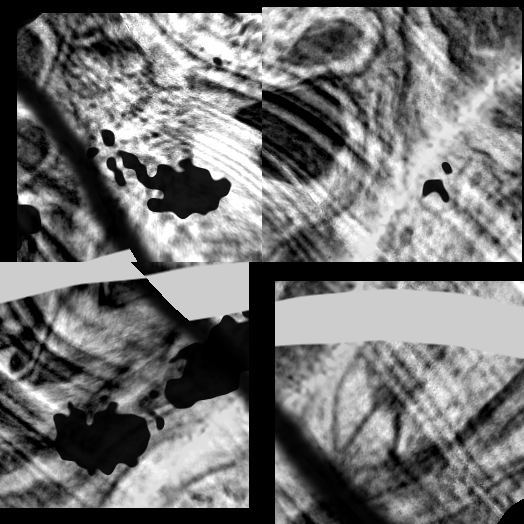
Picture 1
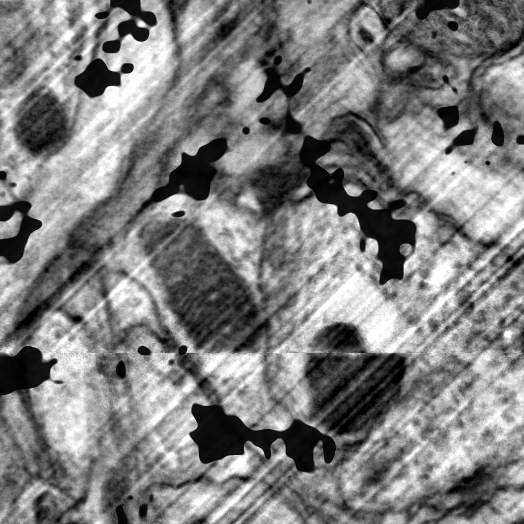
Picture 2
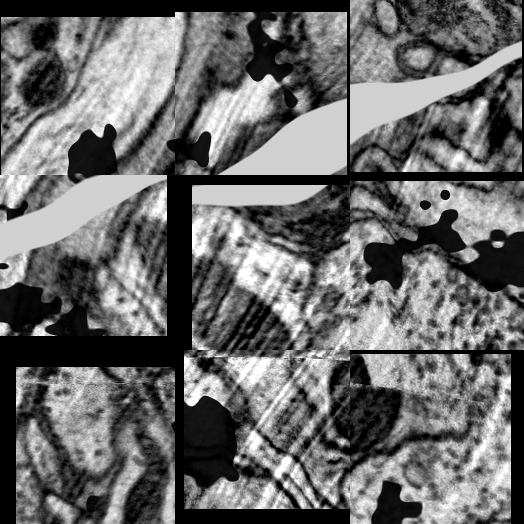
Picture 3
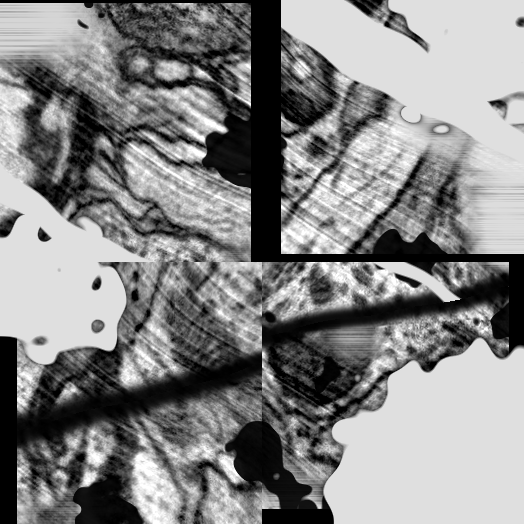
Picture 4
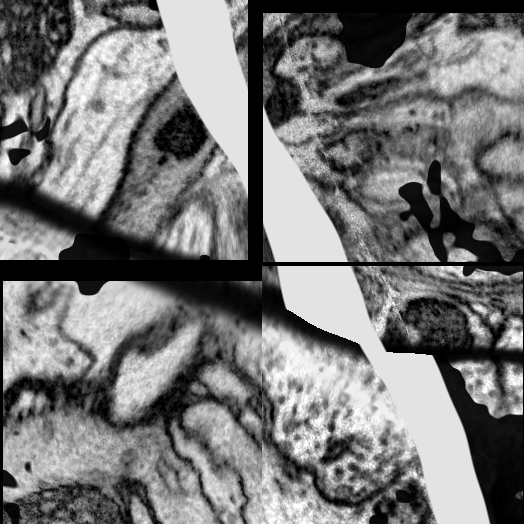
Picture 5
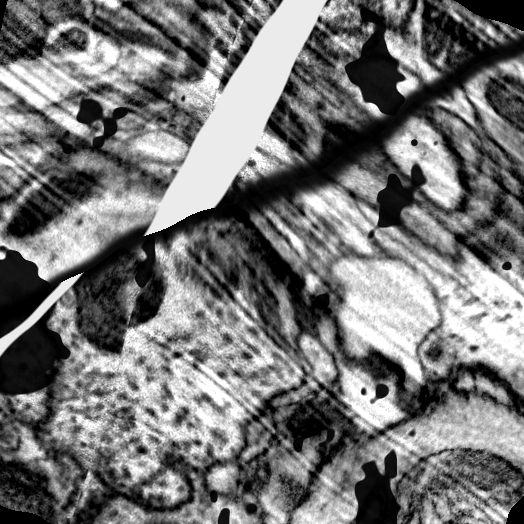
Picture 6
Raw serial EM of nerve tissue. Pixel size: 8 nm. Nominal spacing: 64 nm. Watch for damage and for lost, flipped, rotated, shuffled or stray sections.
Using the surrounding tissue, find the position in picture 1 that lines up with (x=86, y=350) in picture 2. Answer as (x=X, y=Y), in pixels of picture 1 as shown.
(x=426, y=386)

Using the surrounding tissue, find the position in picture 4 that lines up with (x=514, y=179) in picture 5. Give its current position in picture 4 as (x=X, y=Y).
(x=239, y=512)

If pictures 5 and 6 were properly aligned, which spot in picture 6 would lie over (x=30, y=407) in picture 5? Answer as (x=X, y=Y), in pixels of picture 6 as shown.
(x=477, y=378)

